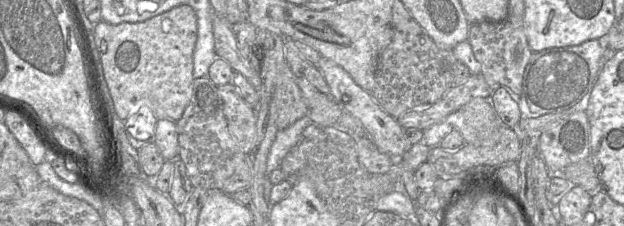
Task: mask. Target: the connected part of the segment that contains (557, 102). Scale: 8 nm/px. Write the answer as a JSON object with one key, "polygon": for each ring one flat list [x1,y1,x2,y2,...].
{"polygon":[[588,40,580,45,533,52,523,75,523,96,534,116,566,111,590,94,605,58,604,43]]}

